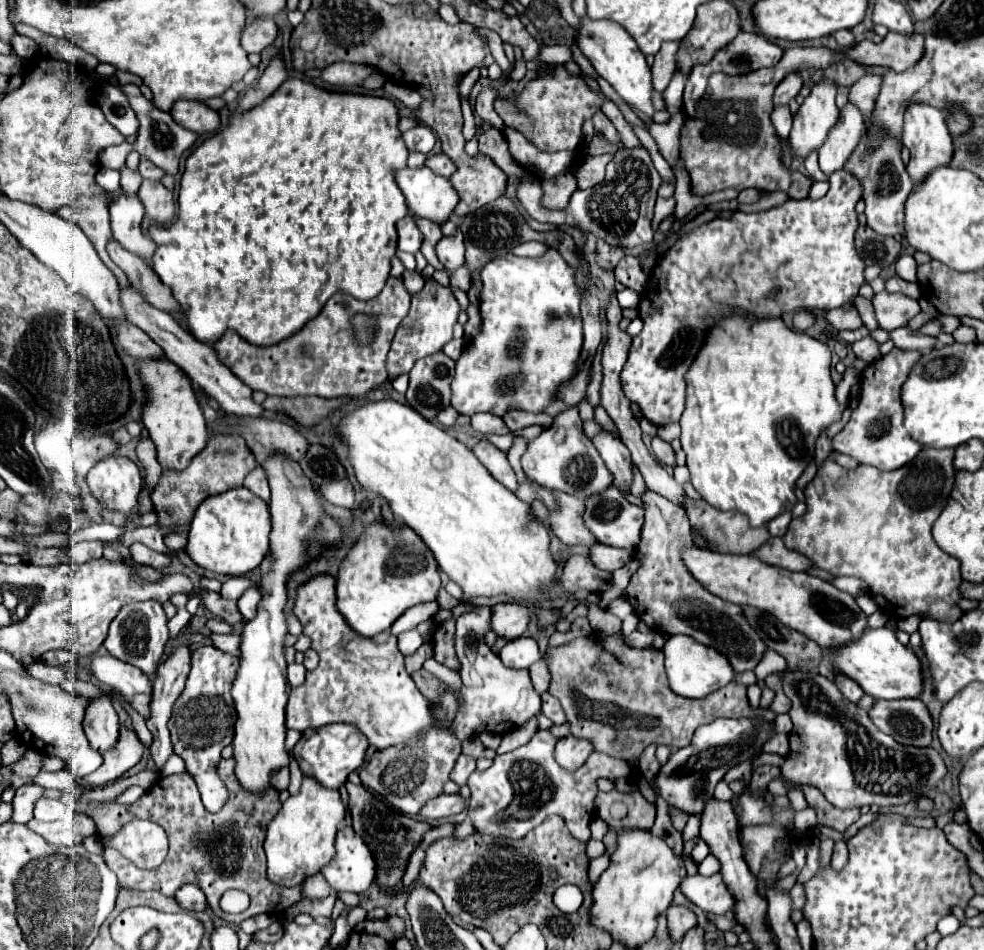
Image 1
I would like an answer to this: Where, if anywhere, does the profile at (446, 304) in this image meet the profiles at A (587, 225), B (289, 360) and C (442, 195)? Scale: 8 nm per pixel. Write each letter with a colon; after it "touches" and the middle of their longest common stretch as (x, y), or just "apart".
A: apart
B: touches (394, 336)
C: apart

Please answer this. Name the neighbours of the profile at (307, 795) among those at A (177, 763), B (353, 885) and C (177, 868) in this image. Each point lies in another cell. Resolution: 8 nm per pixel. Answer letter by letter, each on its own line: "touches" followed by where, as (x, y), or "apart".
A: apart
B: touches (334, 846)
C: touches (265, 855)

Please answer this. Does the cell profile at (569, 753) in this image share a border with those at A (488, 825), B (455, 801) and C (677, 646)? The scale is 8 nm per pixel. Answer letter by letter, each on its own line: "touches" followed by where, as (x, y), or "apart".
A: touches (558, 763)
B: apart
C: apart

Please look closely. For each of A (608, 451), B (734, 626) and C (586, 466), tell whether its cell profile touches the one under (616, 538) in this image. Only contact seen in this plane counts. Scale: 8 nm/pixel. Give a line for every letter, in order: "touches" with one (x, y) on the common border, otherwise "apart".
A: touches (619, 490)
B: touches (640, 529)
C: touches (598, 493)

